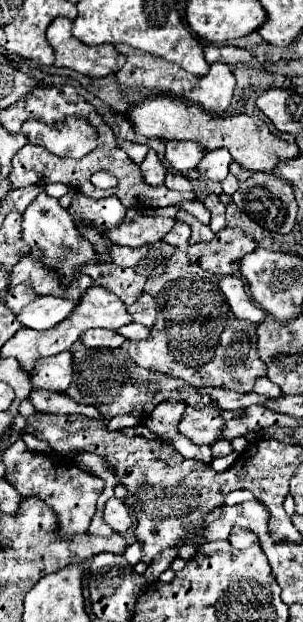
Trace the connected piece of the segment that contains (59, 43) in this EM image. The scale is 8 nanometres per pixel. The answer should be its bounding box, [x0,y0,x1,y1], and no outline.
[47,17,125,77]

